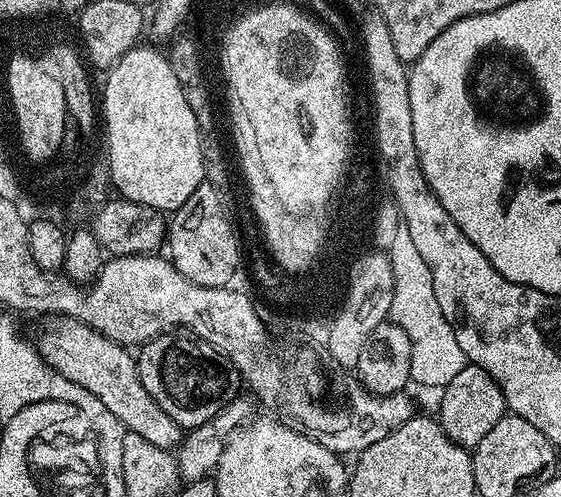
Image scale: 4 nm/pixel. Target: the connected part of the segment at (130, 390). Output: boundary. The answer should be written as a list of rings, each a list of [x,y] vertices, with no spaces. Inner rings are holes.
[[[53,316],[44,325],[38,352],[51,369],[58,371],[70,383],[76,383],[96,395],[116,415],[125,430],[142,435],[142,439],[154,443],[154,447],[171,450],[181,440],[182,429],[142,387],[142,379],[136,370],[137,358],[127,348],[112,341],[106,335],[92,329],[86,322],[72,317]]]

